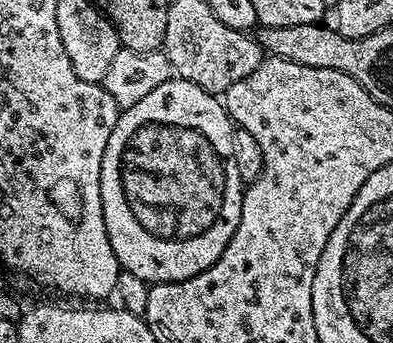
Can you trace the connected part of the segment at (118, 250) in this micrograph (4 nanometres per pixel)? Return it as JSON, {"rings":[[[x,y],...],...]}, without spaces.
{"rings":[[[171,77],[167,82],[158,84],[154,92],[142,96],[138,104],[126,106],[116,117],[114,132],[110,132],[110,140],[106,140],[106,152],[102,156],[102,176],[100,177],[100,195],[102,196],[102,216],[106,224],[106,236],[110,236],[110,248],[114,248],[114,256],[118,256],[118,264],[125,275],[133,274],[143,284],[157,282],[181,282],[187,278],[206,272],[226,252],[226,244],[234,236],[238,228],[238,220],[242,216],[242,200],[245,183],[238,176],[238,164],[234,164],[234,123],[221,99],[215,94],[198,88],[198,84],[190,84],[185,78]]]}

